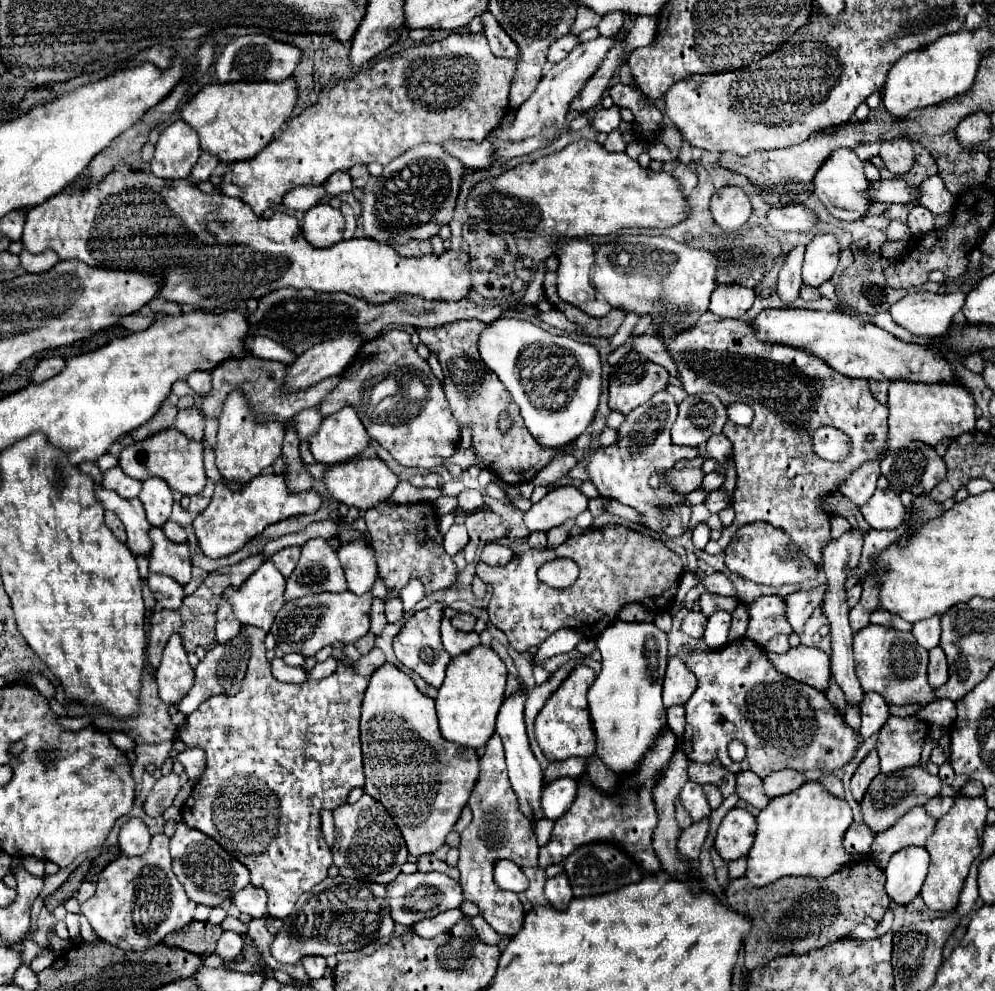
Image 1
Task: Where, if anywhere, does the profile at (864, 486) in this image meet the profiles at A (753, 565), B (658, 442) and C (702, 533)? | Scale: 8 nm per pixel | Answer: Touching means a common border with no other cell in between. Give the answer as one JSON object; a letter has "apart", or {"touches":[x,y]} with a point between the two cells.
{"A":"apart","B":"apart","C":"apart"}

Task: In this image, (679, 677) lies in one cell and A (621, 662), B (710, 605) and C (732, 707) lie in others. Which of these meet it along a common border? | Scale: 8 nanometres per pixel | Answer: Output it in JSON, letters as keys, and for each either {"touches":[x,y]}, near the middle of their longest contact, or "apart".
{"A":{"touches":[662,684]},"B":"apart","C":{"touches":[696,680]}}

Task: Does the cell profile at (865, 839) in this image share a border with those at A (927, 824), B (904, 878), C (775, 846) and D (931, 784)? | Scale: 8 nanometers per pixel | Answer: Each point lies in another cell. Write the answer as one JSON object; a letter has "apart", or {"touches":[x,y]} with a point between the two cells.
{"A":{"touches":[872,843]},"B":"apart","C":{"touches":[842,840]},"D":{"touches":[869,828]}}

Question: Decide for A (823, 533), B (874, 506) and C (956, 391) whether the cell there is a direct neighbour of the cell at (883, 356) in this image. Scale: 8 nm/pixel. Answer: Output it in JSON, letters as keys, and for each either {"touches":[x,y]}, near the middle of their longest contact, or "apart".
{"A":{"touches":[805,350]},"B":"apart","C":{"touches":[923,382]}}

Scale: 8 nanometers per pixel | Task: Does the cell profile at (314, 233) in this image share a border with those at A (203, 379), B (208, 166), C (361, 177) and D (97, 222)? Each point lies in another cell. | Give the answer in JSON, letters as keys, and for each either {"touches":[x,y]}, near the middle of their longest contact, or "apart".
{"A":"apart","B":"apart","C":"apart","D":{"touches":[311,243]}}

